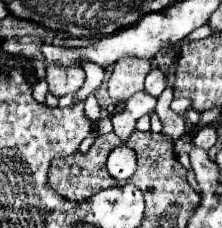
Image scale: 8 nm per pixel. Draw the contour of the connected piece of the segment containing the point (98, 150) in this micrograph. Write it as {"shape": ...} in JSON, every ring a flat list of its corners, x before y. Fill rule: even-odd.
{"shape":[[112,131,108,135,98,135,86,153,76,151,74,155,64,155,62,159,54,159,54,163,50,165,50,171,48,171,48,187,66,199,78,199,80,201,84,197,98,193,100,189,108,189,108,187,118,185,118,181,114,177,110,177,108,169,106,169,106,157,120,143,122,143,122,139]]}

